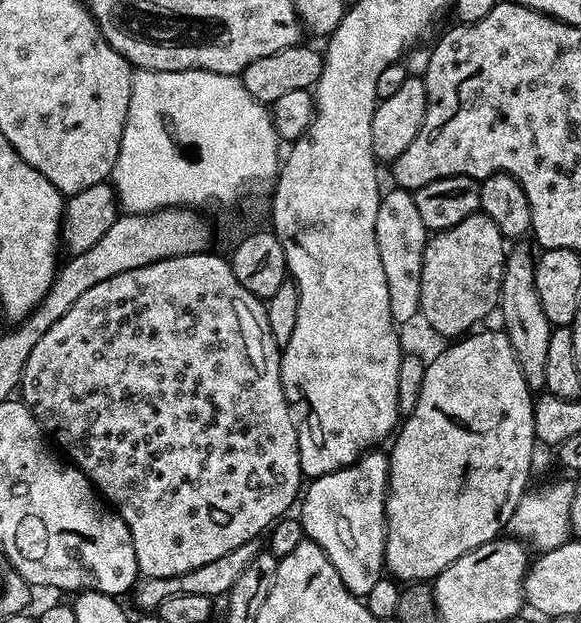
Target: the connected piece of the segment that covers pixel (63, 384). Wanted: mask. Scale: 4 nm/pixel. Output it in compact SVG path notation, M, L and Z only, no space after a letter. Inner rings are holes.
M213 251L165 258L96 283L43 335L27 359L21 379L25 383L33 381L27 396L29 408L46 434L65 448L64 456L93 482L98 494L127 523L135 547L137 573L142 578L178 577L212 563L219 555L227 555L227 551L235 551L235 547L243 543L260 538L274 522L292 510L289 509L292 505L294 508L302 492L297 426L293 424L293 414L281 386L281 349L271 335L265 306L262 298L251 295L251 291L235 279L232 264L226 258L224 261L216 257Z

